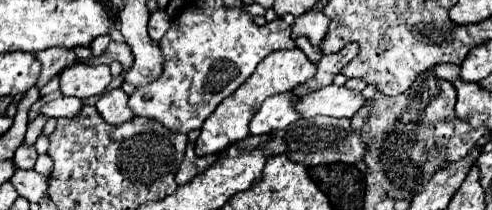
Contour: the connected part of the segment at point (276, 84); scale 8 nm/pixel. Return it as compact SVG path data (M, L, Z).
M299 48L271 52L261 64L257 64L253 76L249 76L249 80L233 96L227 96L217 106L217 110L205 120L205 124L201 126L201 134L199 134L197 142L195 142L195 154L197 156L219 154L225 146L247 138L249 136L249 122L251 122L253 114L257 112L257 108L261 108L263 100L273 96L273 94L291 92L295 86L309 82L313 78L313 74L315 74L315 68L317 66Z

